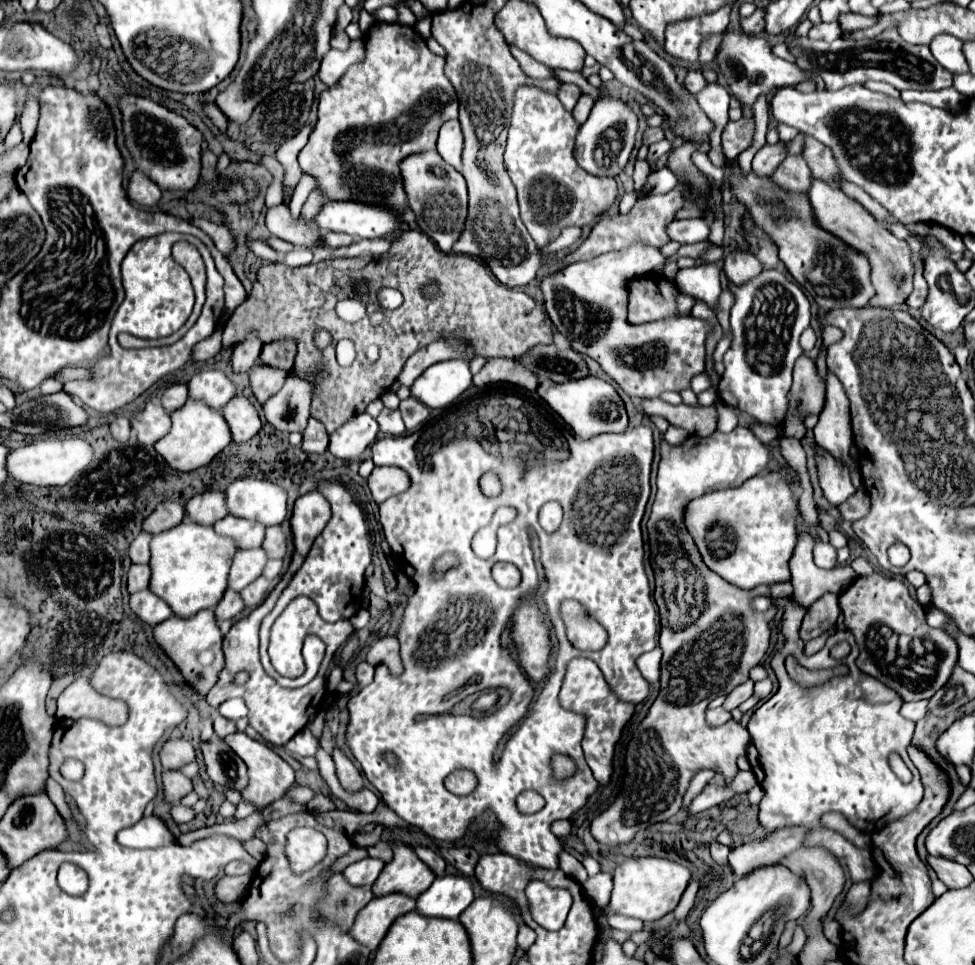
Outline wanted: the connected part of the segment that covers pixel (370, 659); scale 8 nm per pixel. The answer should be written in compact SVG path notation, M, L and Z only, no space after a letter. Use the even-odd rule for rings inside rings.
M395 636L377 639L366 654L366 662L372 664L372 666L386 664L392 674L398 674L398 672L402 672L399 649L400 645Z

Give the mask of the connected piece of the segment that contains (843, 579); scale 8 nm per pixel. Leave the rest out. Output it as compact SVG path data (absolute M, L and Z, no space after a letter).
M798 530L798 542L792 552L790 572L790 582L794 586L792 598L796 598L796 602L804 608L808 608L826 592L844 592L844 588L848 588L848 584L852 584L856 578L856 572L850 566L840 566L838 572L818 568L812 560L812 536L802 530Z

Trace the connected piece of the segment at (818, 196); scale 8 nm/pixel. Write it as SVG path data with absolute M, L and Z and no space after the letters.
M814 180L812 188L808 190L814 216L822 228L828 228L834 236L840 236L846 244L852 244L856 250L864 252L872 264L872 282L876 288L876 296L870 300L870 306L880 308L894 308L906 302L912 292L912 274L914 266L910 262L910 250L904 240L898 240L890 234L882 224L874 220L868 210L864 210L856 200L848 198L842 190L824 184L822 180Z

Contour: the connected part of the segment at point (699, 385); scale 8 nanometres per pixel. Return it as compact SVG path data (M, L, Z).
M700 372L698 376L694 376L694 378L692 378L692 390L694 390L696 394L700 394L700 392L708 390L710 386L712 386L712 382L710 382L710 376L708 376L706 372Z

